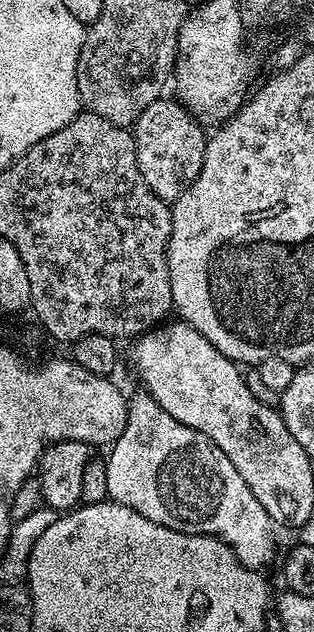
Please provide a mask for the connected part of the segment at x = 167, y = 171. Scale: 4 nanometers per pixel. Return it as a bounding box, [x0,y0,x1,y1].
[130,99,206,203]

